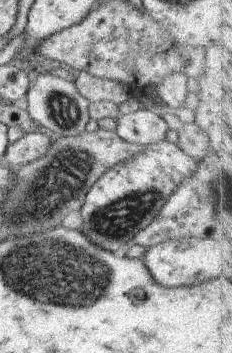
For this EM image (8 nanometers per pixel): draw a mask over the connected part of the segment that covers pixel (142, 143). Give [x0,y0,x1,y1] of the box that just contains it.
[114,105,167,148]

